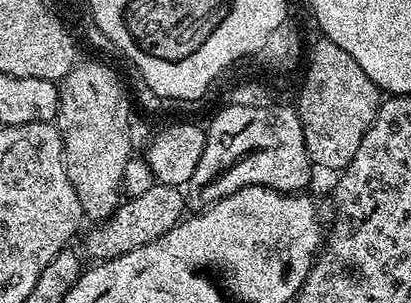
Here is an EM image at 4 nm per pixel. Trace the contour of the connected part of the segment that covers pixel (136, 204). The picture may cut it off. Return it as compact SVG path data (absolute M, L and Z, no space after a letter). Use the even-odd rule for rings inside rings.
M156 183L149 187L149 191L141 191L141 195L128 196L111 216L90 226L91 230L87 233L87 253L95 263L125 255L125 251L134 251L136 247L145 247L145 243L153 243L153 239L161 239L165 231L179 224L184 217L184 190Z

